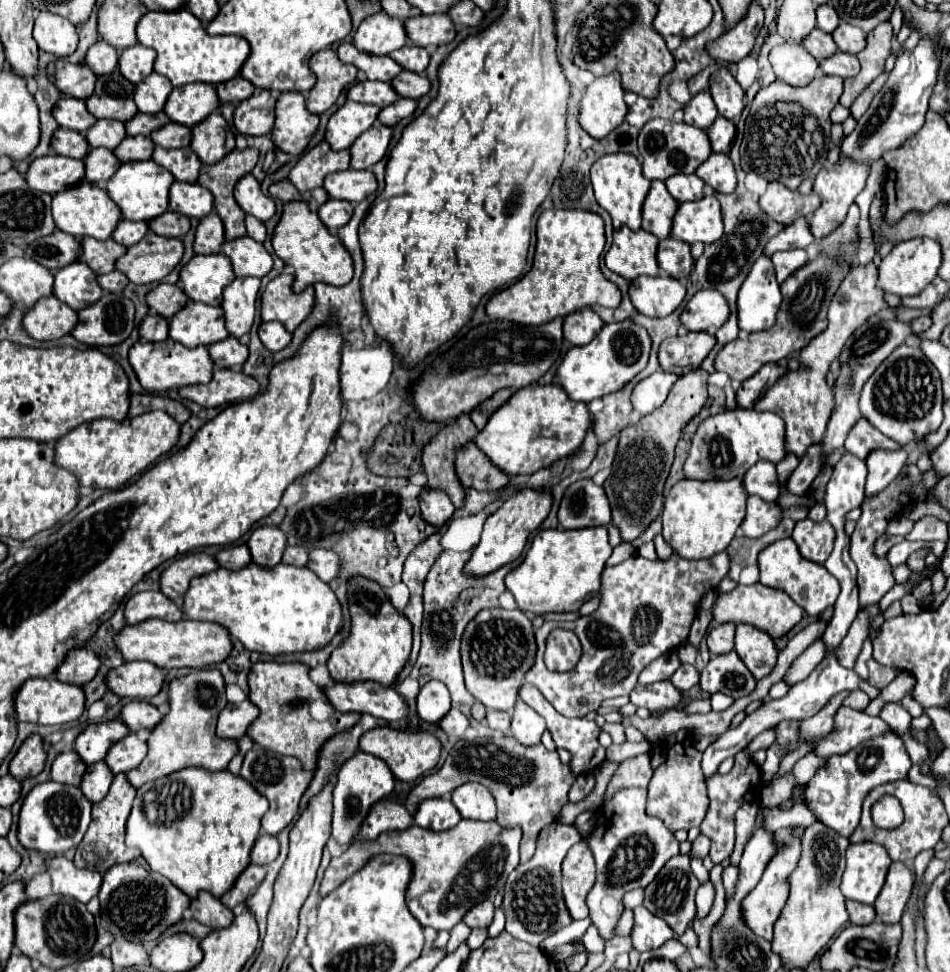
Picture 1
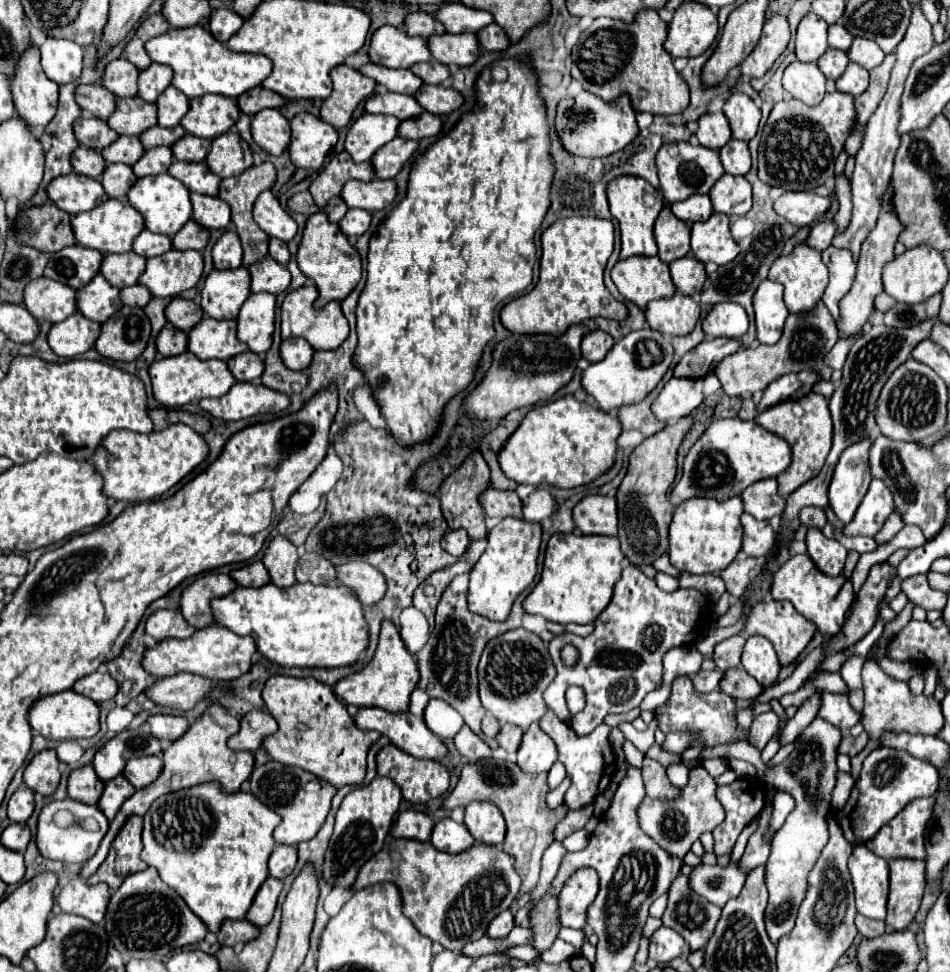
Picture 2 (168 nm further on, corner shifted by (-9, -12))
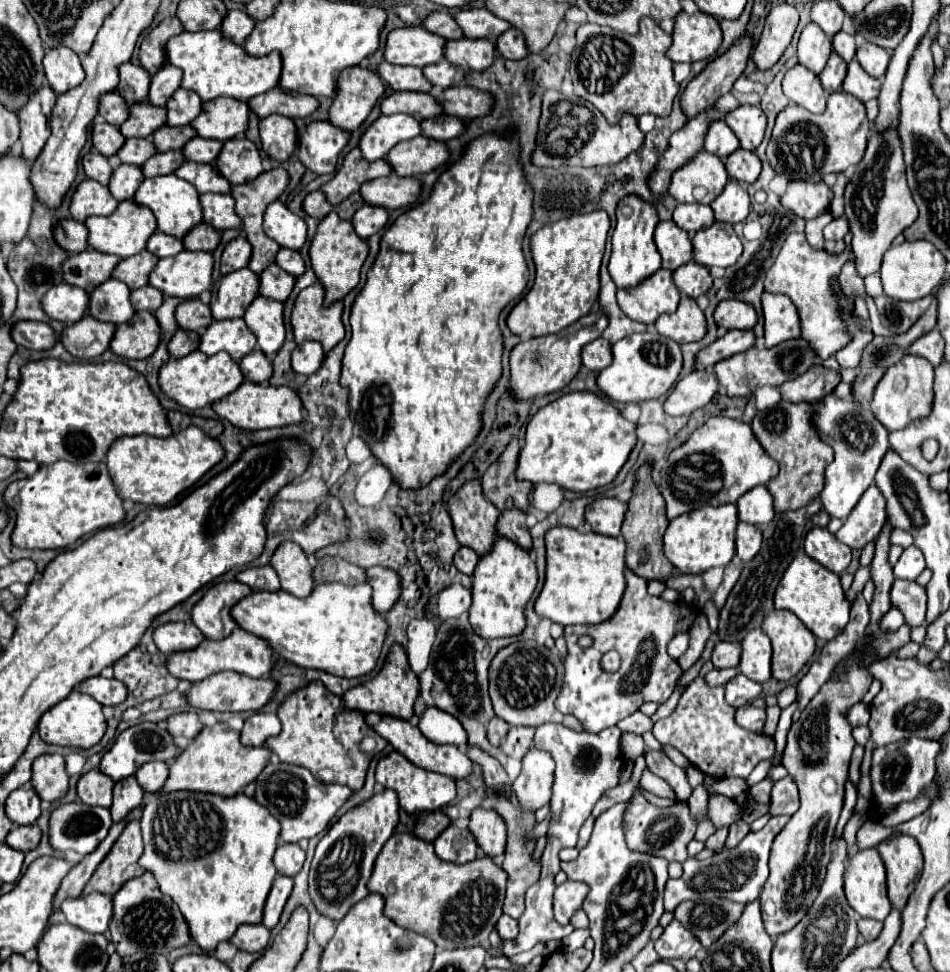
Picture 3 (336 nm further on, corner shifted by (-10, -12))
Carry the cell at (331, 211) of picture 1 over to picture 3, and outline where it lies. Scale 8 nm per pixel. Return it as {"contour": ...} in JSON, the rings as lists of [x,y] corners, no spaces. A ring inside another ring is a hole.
{"contour":[[[364,205],[354,213],[352,227],[360,237],[370,237],[370,235],[378,233],[386,225],[386,221],[388,221],[388,211],[386,209]]]}

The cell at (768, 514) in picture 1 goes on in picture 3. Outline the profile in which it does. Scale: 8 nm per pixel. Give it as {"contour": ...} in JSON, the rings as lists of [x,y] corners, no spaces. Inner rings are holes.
{"contour":[[[738,523],[736,531],[736,553],[742,561],[750,561],[758,555],[762,547],[762,527],[752,523]]]}

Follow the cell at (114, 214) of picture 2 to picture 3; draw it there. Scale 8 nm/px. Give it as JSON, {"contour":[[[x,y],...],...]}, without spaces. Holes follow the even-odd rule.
{"contour":[[[132,199],[118,203],[116,211],[108,217],[88,217],[84,225],[88,227],[88,247],[90,249],[96,249],[100,253],[118,255],[122,259],[144,251],[148,237],[156,231],[156,219],[152,211],[144,205],[134,203]]]}

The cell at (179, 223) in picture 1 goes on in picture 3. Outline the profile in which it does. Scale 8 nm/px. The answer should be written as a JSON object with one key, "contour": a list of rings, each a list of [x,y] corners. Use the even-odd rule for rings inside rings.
{"contour":[[[198,223],[186,233],[182,241],[184,241],[186,251],[210,251],[212,253],[220,243],[220,233],[208,223]]]}

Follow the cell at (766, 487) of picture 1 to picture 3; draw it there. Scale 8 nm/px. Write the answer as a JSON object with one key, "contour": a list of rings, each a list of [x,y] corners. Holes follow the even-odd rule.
{"contour":[[[766,485],[746,491],[738,499],[736,507],[738,507],[740,521],[746,521],[746,523],[756,523],[756,525],[764,527],[774,517],[774,497],[770,495]]]}

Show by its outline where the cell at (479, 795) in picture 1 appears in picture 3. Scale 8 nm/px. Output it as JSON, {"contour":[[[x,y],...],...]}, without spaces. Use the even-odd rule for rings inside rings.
{"contour":[[[474,809],[470,815],[470,833],[476,837],[478,845],[488,857],[504,853],[506,847],[506,825],[504,819],[492,809]]]}

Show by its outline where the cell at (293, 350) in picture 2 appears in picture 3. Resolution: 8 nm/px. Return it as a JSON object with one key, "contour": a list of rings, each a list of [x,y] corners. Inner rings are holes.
{"contour":[[[308,341],[298,345],[292,351],[292,369],[296,373],[302,373],[302,375],[316,373],[318,367],[320,367],[320,343]]]}

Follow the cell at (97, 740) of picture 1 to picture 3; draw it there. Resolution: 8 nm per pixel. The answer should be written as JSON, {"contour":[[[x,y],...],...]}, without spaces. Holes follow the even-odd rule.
{"contour":[[[160,721],[160,723],[140,723],[140,725],[134,725],[126,731],[122,731],[112,749],[108,753],[104,753],[102,761],[100,761],[100,771],[108,777],[112,777],[114,781],[120,781],[124,777],[130,777],[136,773],[136,769],[142,765],[142,763],[148,763],[148,761],[164,761],[164,763],[172,763],[172,759],[176,757],[178,753],[178,747],[172,743],[172,737],[168,735],[166,731],[166,723]]]}

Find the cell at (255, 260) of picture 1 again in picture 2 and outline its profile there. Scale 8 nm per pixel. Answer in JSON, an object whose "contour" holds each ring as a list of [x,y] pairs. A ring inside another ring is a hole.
{"contour":[[[265,257],[259,263],[253,263],[249,267],[251,273],[251,291],[267,291],[267,293],[283,293],[291,283],[291,273],[285,265],[275,263],[275,259]]]}

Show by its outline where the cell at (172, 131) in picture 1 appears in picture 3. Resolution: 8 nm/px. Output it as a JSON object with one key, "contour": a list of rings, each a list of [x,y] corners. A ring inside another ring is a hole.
{"contour":[[[196,135],[194,139],[190,139],[190,141],[184,145],[182,153],[184,153],[184,157],[186,157],[188,161],[214,163],[214,159],[218,157],[220,149],[222,149],[222,143],[220,143],[220,141],[216,141],[216,139],[204,139],[204,137],[198,137],[198,135]]]}

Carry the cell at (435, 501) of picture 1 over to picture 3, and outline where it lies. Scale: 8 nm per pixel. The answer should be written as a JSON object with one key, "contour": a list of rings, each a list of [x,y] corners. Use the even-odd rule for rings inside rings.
{"contour":[[[462,545],[454,555],[454,565],[458,567],[458,571],[462,571],[466,575],[472,575],[476,563],[478,563],[478,555],[466,545]]]}

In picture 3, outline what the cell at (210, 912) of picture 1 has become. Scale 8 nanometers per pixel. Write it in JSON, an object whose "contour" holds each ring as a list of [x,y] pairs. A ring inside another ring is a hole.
{"contour":[[[258,923],[258,925],[240,925],[238,931],[232,935],[230,943],[234,943],[242,951],[256,953],[268,947],[268,939],[270,939],[270,929]]]}

